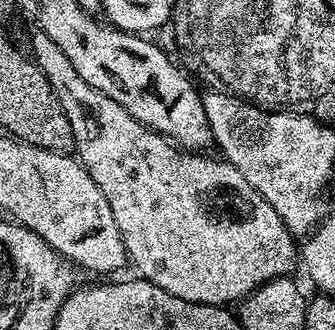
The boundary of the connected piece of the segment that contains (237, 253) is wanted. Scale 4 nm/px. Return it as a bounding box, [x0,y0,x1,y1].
[30,29,298,307]

